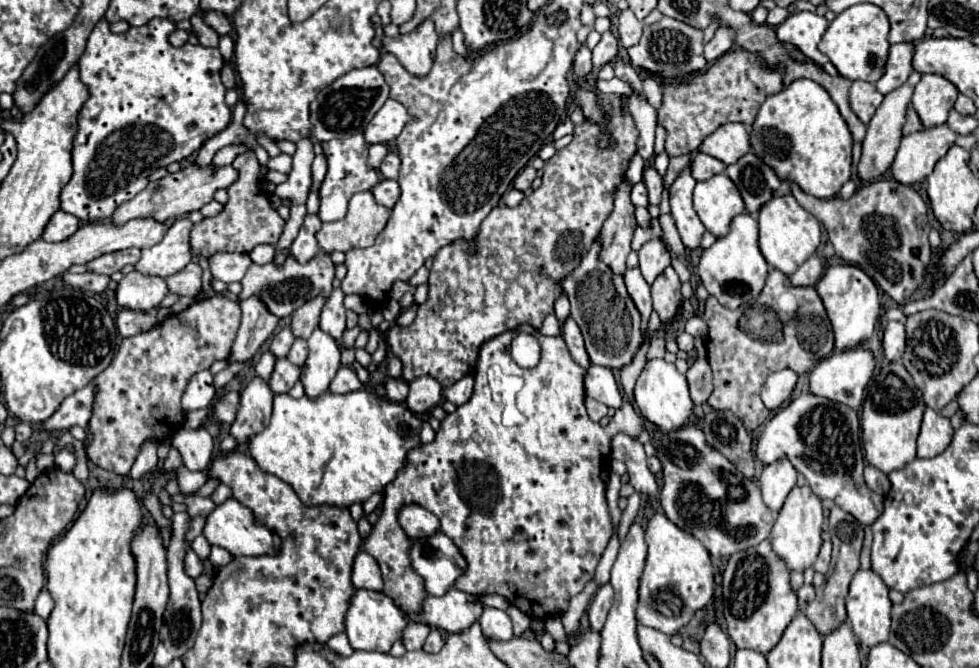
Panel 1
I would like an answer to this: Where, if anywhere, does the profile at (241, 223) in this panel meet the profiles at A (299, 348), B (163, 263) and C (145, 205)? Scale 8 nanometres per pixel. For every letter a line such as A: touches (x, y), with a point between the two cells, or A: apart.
A: apart
B: touches (189, 239)
C: touches (236, 177)

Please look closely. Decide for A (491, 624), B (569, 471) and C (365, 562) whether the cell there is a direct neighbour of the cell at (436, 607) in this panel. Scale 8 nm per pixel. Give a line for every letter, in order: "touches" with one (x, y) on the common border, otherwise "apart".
A: touches (481, 614)
B: touches (466, 591)
C: apart

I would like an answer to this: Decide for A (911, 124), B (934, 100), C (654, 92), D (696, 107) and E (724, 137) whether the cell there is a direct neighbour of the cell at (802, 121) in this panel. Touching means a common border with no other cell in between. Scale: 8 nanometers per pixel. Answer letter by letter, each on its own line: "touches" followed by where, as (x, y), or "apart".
A: apart
B: apart
C: apart
D: touches (762, 103)
E: touches (749, 139)

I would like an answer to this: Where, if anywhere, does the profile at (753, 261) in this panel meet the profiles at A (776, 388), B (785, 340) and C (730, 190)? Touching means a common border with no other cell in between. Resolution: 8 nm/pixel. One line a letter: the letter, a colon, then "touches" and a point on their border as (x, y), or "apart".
A: apart
B: touches (724, 305)
C: touches (729, 225)

